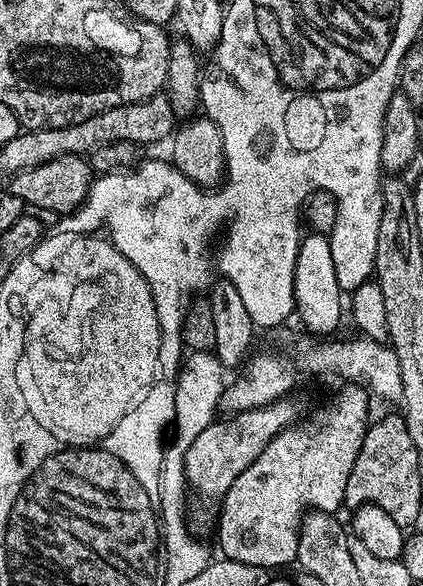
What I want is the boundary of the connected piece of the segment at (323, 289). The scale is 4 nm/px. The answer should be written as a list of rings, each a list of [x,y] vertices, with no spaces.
[[[307,233],[300,238],[293,289],[297,319],[312,331],[312,336],[334,336],[343,315],[345,319],[345,292],[337,285],[337,273],[333,270],[333,249],[326,234]]]

